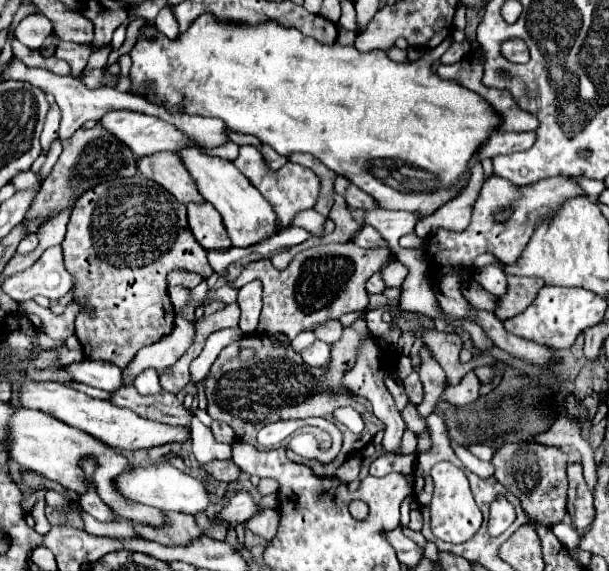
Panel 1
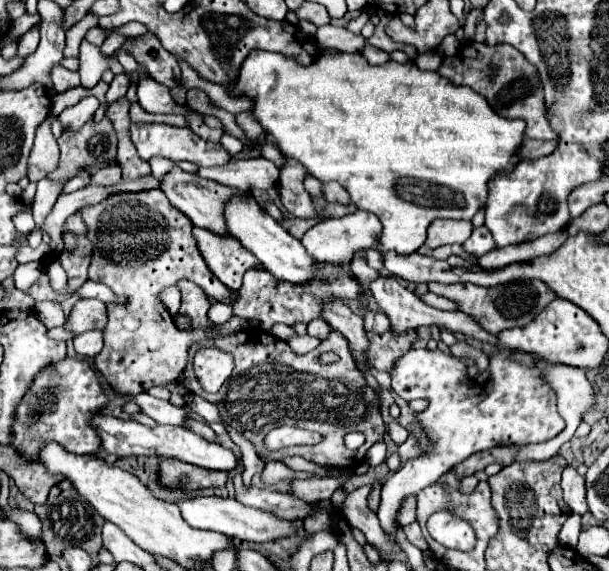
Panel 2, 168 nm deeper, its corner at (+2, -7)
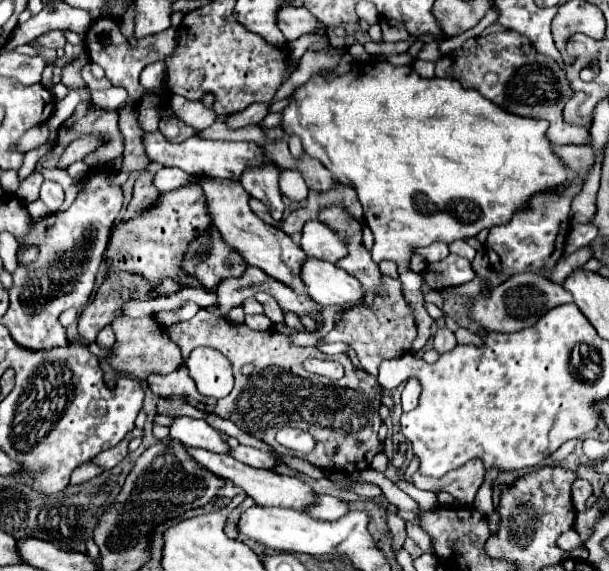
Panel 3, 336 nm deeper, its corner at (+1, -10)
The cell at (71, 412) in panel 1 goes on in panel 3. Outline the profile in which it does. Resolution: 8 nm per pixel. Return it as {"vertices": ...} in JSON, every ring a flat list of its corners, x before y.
{"vertices":[[186,446,186,450,188,450,188,454,192,454,192,458,198,464,206,466,212,474,218,474,224,480,232,480,236,486,246,490,246,494,252,496,258,506,280,506,280,508,304,510,304,506,314,502,316,494,312,492,312,488,294,476,280,474,276,470,258,470,258,468,252,468,248,464,238,462,236,458,232,458,228,454,210,454,210,450,192,450,190,446]]}

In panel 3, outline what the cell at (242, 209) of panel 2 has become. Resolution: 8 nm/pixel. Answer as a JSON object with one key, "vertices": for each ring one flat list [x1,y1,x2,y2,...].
{"vertices":[[306,256,302,262,300,278,310,298,318,304,344,304,344,302,360,302,364,290,348,272,340,270,332,262,324,262,320,258]]}

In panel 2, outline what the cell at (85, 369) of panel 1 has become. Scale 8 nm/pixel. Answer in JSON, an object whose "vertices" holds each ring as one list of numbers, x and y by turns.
{"vertices":[[139,393,135,397,127,395,131,401,135,401,143,413,147,413,151,419,155,419,159,425,173,425,173,427,183,427,189,419,187,411,183,407,175,407,169,401,155,399,149,393]]}

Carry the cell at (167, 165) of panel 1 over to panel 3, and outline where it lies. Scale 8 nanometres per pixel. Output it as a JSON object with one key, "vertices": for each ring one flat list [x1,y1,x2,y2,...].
{"vertices":[[202,178,202,190,204,190,204,204,210,214,212,226,220,230,224,242,232,246,250,266,256,266,270,274,272,278,278,278,280,282,294,288,298,294,306,294,304,284,300,280,300,266,304,262,304,252,298,244,290,240,290,236,276,226,270,226,262,222,250,208,250,194,242,188,240,182,224,182,222,178]]}

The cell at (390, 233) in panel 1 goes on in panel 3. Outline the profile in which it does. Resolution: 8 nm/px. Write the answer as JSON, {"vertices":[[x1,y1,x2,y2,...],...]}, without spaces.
{"vertices":[[306,222,300,248,308,256,318,256,334,264,338,262,338,258,344,258,344,254,348,254,346,240,336,230,324,226,322,222]]}

